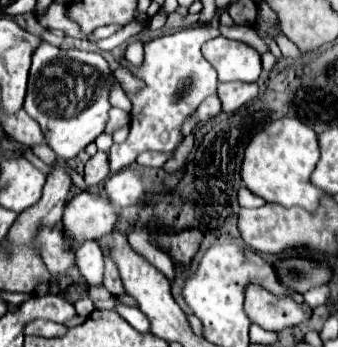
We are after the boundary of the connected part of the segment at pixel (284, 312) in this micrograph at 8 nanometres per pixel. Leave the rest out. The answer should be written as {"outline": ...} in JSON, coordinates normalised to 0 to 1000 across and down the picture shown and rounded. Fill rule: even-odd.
{"outline":[[[763,821],[728,827],[722,896],[746,931],[793,948],[834,954],[864,937],[888,937],[917,919],[917,885],[882,885],[858,862],[817,862],[805,844]]]}

